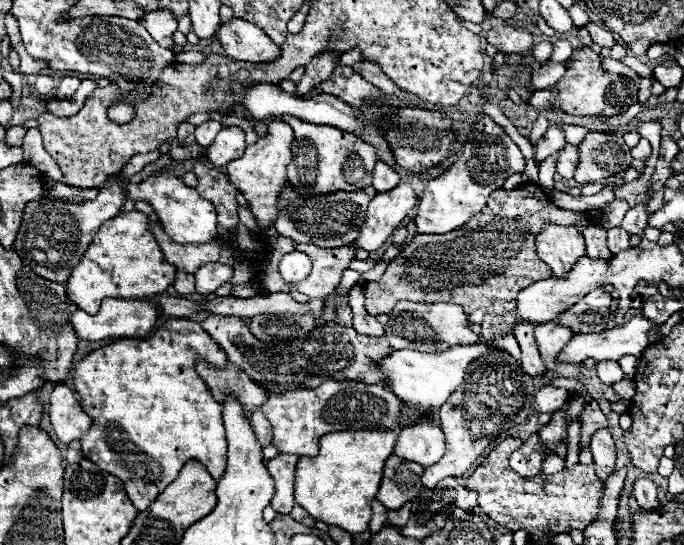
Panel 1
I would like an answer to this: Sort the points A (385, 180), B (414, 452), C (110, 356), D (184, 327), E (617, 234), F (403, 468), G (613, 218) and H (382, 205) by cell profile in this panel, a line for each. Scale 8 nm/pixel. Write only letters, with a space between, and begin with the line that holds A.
A
B
C D
E
F
G
H

